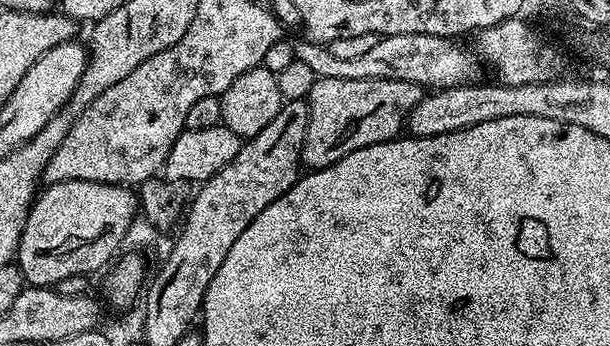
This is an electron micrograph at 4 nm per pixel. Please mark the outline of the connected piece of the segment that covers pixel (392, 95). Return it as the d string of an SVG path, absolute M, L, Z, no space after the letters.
M316 79L306 101L308 125L301 161L312 170L325 168L338 163L354 150L397 139L410 110L414 110L425 95L423 87L410 81Z

